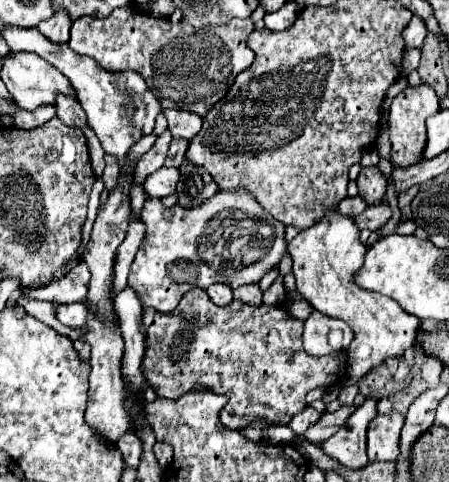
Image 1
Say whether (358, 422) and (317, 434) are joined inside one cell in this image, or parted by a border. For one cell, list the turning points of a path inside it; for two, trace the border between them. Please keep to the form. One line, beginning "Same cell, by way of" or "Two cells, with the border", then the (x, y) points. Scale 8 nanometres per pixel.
Two cells, with the border (320, 446), (329, 437), (338, 433), (338, 430), (346, 424), (347, 419), (355, 412), (356, 407)

